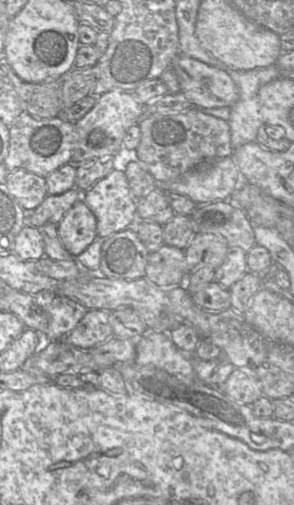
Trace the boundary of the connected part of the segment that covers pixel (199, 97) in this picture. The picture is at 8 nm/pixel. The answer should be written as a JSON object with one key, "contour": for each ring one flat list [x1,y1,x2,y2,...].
{"contour":[[183,53,171,63,181,92,197,108,231,107,239,99,239,90,230,75,217,67]]}

